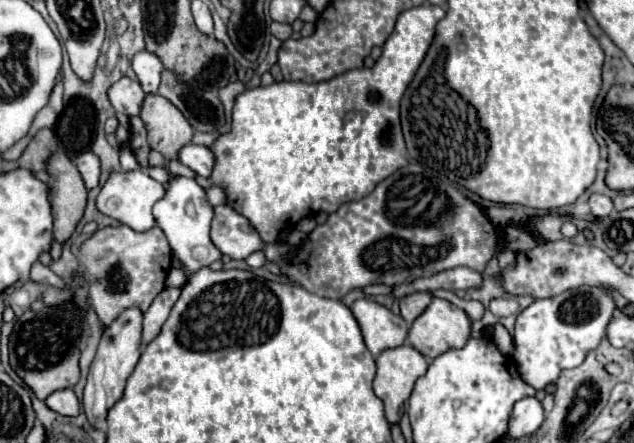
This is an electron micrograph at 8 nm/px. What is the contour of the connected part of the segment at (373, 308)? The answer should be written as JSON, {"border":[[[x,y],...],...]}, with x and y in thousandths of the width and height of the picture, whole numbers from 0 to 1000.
{"border":[[[576,673],[563,677],[554,691],[554,704],[560,709],[560,718],[569,736],[576,777],[591,808],[604,790],[626,786],[626,781],[639,777],[639,763],[645,754],[645,736],[629,709],[620,709],[607,691],[598,691],[598,686],[576,677]]]}

